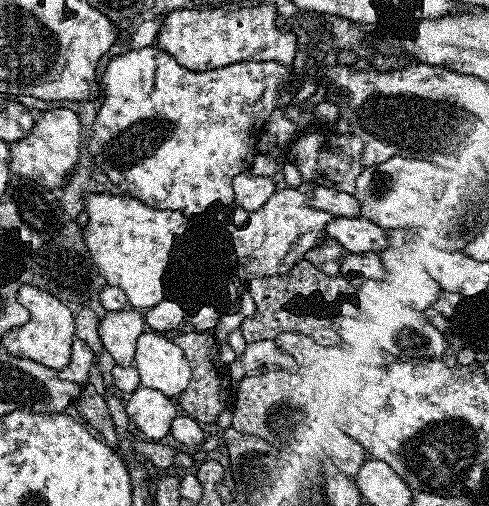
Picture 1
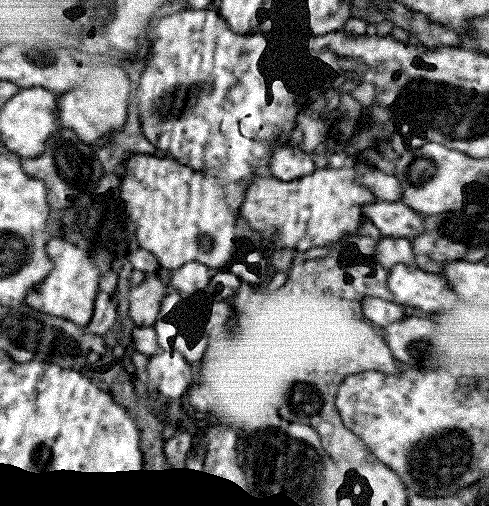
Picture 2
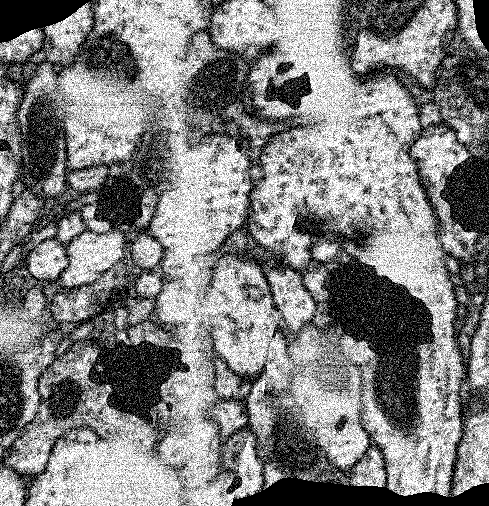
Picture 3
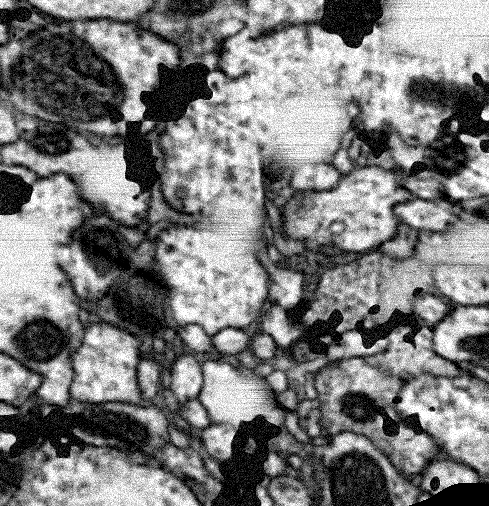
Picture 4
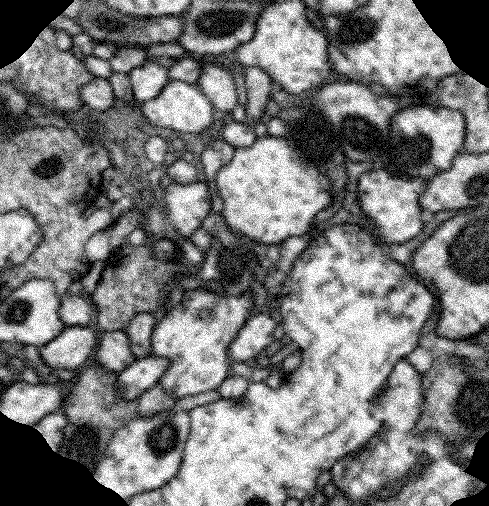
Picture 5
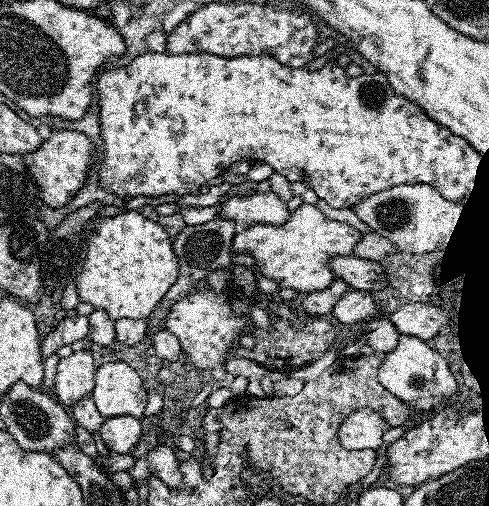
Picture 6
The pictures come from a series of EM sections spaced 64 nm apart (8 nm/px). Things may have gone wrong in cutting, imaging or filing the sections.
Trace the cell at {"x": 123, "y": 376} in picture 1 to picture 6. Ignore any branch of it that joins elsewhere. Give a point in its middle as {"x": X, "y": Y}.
{"x": 85, "y": 412}

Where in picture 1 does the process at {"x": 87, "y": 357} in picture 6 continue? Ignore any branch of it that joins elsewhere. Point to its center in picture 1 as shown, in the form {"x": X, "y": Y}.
{"x": 119, "y": 330}

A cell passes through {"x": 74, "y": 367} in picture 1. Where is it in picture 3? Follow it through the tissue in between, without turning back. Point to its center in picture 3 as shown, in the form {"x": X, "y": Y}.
{"x": 92, "y": 178}

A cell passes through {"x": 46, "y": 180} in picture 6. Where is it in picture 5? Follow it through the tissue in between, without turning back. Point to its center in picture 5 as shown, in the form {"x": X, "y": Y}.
{"x": 392, "y": 202}

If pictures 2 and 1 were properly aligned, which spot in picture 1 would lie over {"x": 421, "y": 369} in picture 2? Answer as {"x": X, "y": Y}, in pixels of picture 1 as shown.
{"x": 418, "y": 366}

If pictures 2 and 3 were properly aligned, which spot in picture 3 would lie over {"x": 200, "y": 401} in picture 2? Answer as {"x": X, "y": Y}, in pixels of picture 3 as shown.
{"x": 32, "y": 294}

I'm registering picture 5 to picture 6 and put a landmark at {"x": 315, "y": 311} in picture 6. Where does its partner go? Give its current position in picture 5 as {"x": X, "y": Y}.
{"x": 132, "y": 322}

